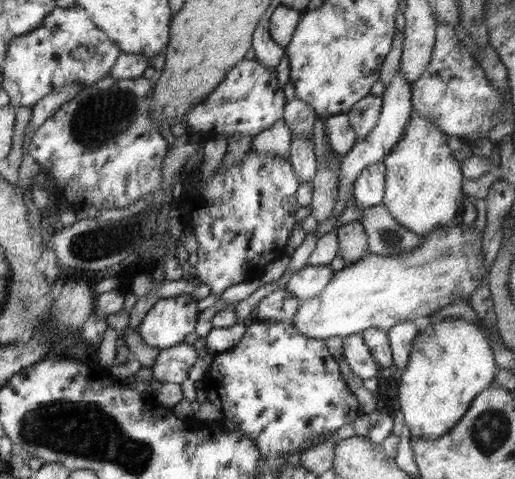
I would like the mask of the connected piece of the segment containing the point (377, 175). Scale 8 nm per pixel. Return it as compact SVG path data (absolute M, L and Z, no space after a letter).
M384 162L372 164L360 172L353 185L353 197L359 207L376 207L384 203L385 173Z

